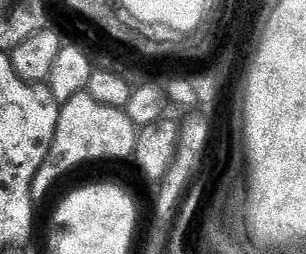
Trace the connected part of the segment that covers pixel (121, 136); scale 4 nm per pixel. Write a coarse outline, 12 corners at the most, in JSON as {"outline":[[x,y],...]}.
{"outline":[[67,99],[33,180],[41,203],[60,177],[136,151],[124,108]]}

